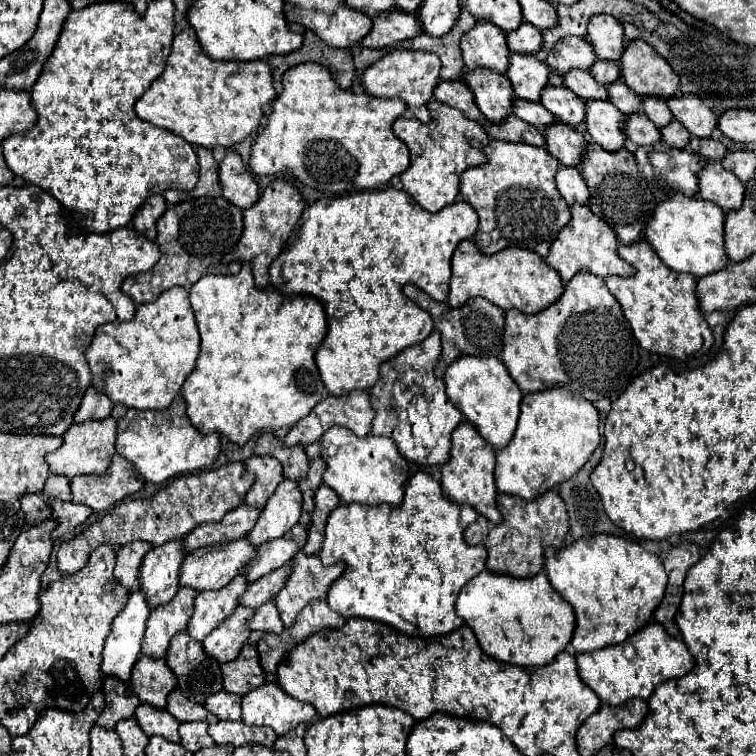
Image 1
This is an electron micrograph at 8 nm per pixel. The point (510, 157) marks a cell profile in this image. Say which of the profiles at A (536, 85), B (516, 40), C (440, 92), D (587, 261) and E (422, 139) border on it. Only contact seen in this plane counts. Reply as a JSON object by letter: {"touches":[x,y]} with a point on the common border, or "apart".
{"A":"apart","B":"apart","C":"apart","D":{"touches":[560,230]},"E":{"touches":[470,168]}}

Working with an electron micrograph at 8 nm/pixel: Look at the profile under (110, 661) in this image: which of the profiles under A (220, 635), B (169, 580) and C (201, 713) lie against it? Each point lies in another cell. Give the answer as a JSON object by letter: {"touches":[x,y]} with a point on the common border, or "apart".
{"A":"apart","B":{"touches":[145,599]},"C":"apart"}

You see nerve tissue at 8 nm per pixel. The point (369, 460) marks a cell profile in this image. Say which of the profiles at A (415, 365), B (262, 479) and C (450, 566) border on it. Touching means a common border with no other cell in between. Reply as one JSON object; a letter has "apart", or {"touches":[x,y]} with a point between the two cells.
{"A":{"touches":[395,444]},"B":"apart","C":{"touches":[381,504]}}

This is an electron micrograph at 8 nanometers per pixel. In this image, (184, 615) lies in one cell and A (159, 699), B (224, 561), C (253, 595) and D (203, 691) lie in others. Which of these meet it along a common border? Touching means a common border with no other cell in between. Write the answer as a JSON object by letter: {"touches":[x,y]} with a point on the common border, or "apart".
{"A":{"touches":[153,655]},"B":{"touches":[190,587]},"C":"apart","D":{"touches":[171,639]}}

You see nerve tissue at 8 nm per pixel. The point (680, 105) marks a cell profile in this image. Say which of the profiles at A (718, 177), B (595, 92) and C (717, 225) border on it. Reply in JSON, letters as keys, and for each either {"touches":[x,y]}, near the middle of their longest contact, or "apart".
{"A":"apart","B":"apart","C":"apart"}

